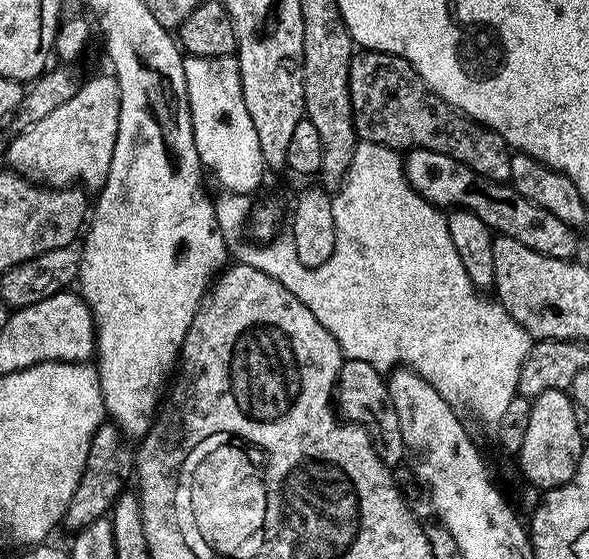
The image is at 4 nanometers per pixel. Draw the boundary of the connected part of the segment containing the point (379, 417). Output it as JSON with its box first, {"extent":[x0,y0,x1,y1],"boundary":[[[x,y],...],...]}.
{"extent":[335,359,406,466],"boundary":[[[346,359],[337,375],[335,400],[343,416],[345,411],[344,419],[358,424],[373,439],[373,448],[383,463],[397,466],[406,459],[403,430],[399,430],[399,414],[395,414],[395,406],[389,397],[386,377],[377,372],[375,366],[362,360]]]}

